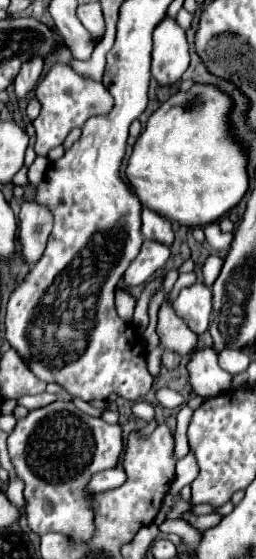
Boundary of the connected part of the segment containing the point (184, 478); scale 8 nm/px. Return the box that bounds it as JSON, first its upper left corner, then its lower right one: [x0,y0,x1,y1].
[154,454,198,526]

